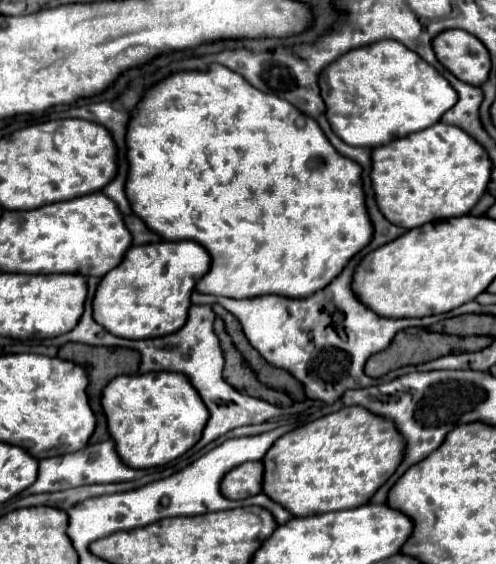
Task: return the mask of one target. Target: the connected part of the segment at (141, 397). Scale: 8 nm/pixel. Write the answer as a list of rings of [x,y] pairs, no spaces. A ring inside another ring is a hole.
[[[172,372],[116,376],[102,392],[102,408],[116,450],[130,468],[154,468],[182,456],[200,440],[210,416],[190,380]]]

